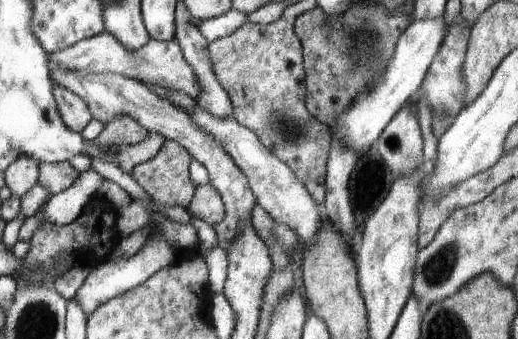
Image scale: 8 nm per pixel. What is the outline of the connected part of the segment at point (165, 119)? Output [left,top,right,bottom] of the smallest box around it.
[51,68,256,251]

